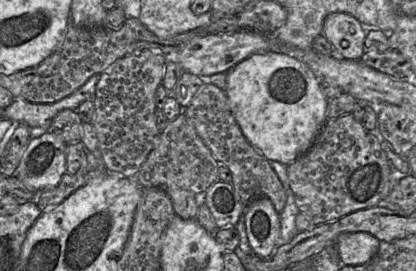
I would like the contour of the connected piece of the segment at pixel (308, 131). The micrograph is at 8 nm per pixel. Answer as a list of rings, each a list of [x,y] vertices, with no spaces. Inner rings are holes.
[[[268,51],[252,54],[227,72],[225,89],[230,110],[249,143],[268,161],[289,165],[314,144],[327,120],[328,99],[323,95],[319,79],[312,70],[294,57]]]

